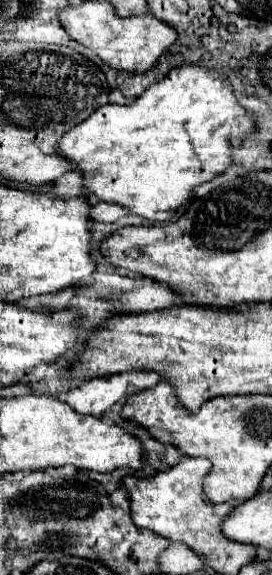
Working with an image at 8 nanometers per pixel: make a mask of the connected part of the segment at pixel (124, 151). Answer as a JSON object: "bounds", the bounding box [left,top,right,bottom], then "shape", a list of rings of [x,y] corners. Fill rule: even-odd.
{"bounds":[58,66,254,222],"shape":[[[198,66],[172,68],[160,82],[146,88],[130,104],[106,104],[100,106],[86,122],[74,126],[58,142],[58,152],[82,172],[86,194],[96,196],[98,202],[110,202],[130,210],[136,216],[144,216],[152,222],[170,218],[182,204],[190,202],[192,190],[216,178],[224,168],[232,164],[230,138],[242,138],[254,132],[252,114],[242,110],[224,74]]]}

